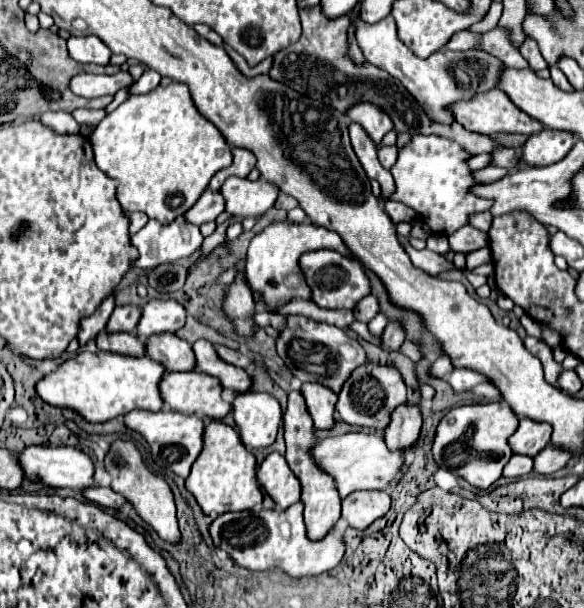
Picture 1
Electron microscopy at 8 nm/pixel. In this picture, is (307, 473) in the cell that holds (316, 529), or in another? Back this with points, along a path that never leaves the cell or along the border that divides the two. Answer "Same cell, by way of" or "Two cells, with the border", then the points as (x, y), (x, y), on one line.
Same cell, by way of (328, 500)

